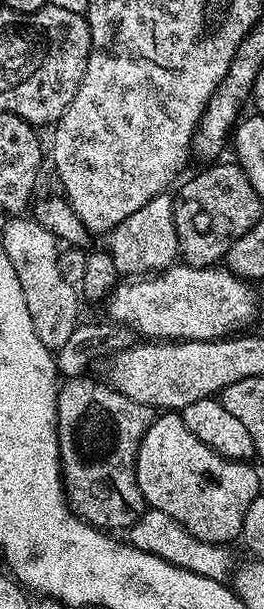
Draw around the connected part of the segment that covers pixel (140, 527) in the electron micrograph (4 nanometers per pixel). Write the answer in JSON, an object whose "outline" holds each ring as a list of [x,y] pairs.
{"outline":[[[146,509],[129,531],[129,541],[141,552],[149,552],[177,568],[185,568],[189,572],[197,572],[197,576],[205,576],[209,580],[226,583],[237,569],[235,554],[230,545],[222,542],[206,542],[193,532],[186,530],[173,516],[160,510]]]}

